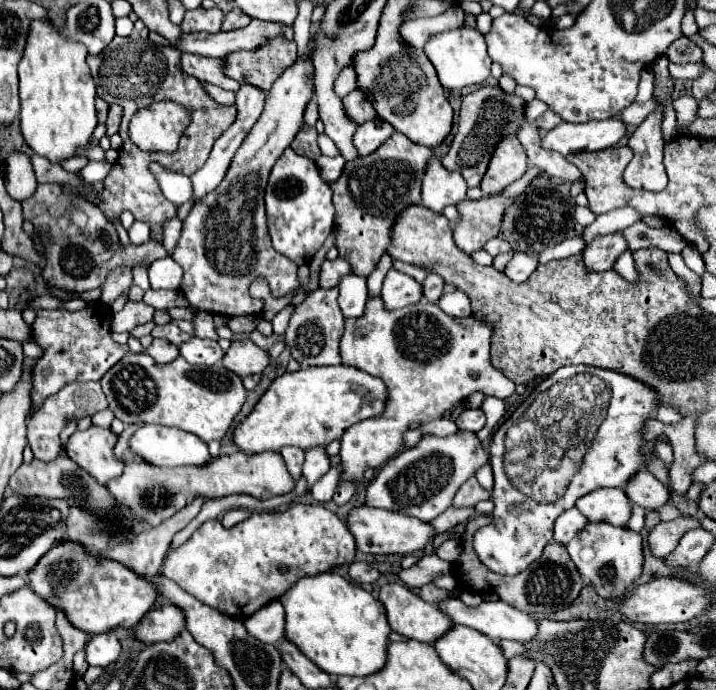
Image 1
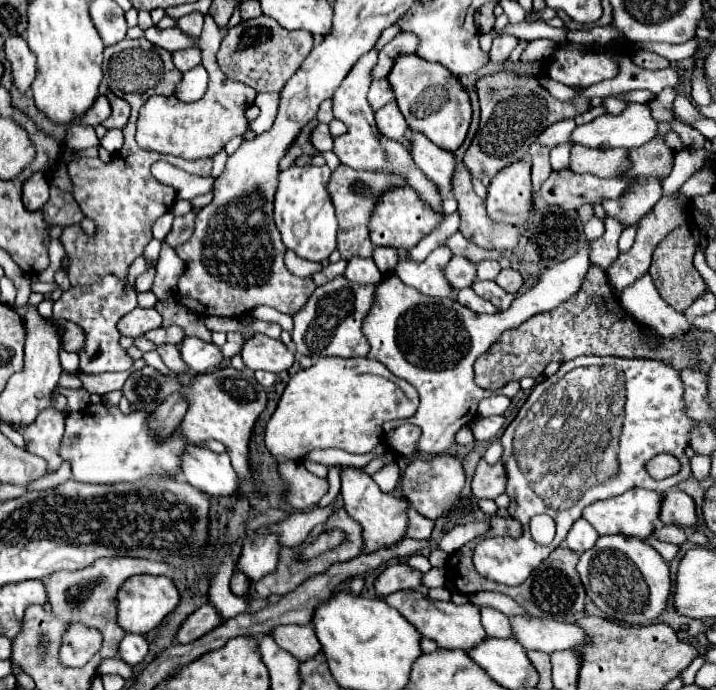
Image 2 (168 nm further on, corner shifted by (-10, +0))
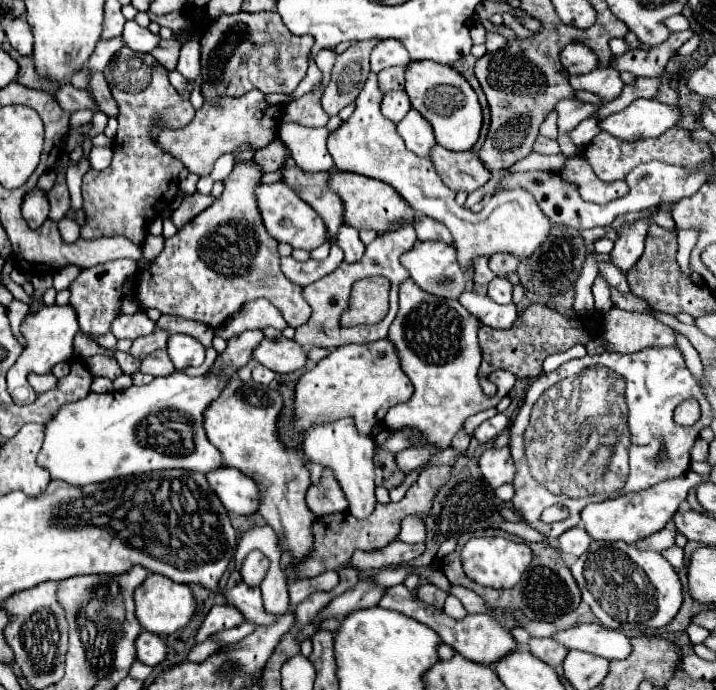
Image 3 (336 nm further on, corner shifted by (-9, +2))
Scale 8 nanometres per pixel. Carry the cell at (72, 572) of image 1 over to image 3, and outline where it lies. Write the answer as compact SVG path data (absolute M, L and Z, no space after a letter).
M149 574L145 582L135 590L135 614L141 622L141 626L153 634L173 634L179 628L187 626L197 610L197 602L185 584L177 584L169 578L163 578L161 574Z

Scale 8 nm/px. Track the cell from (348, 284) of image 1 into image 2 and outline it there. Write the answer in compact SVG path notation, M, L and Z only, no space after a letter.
M350 258L346 278L358 284L380 284L382 274L372 258Z

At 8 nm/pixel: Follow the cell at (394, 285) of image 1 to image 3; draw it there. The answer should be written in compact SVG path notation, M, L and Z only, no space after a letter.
M439 240L417 242L417 246L413 246L413 250L405 252L401 256L401 264L409 270L413 282L429 294L435 294L441 298L459 298L463 294L463 290L467 288L465 272L455 256L455 244L445 244Z

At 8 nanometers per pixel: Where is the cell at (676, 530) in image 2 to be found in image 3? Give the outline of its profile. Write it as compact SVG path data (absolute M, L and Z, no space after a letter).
M659 530L657 534L651 534L649 538L643 538L639 542L635 542L635 546L639 550L655 550L655 552L663 552L665 548L671 548L675 544L675 532L671 530Z

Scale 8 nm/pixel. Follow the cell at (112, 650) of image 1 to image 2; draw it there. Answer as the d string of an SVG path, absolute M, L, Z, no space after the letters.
M126 634L122 638L122 644L118 644L118 656L130 666L138 664L146 656L146 652L148 652L148 644L146 638L140 634Z

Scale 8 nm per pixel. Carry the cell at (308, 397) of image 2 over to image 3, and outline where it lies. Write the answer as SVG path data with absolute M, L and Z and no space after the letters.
M389 338L377 342L339 346L331 350L315 368L307 370L295 386L295 428L305 432L315 422L327 422L335 418L351 416L361 434L369 436L371 428L383 422L387 410L395 404L407 402L413 394L413 384L401 370L395 346Z

